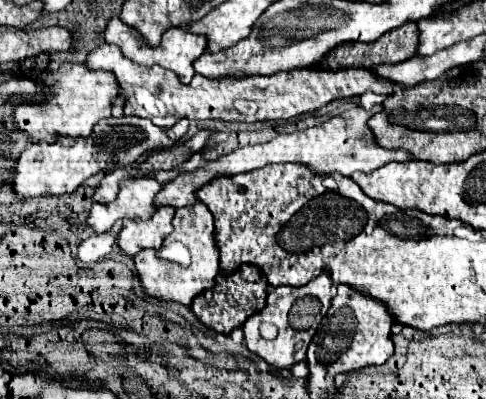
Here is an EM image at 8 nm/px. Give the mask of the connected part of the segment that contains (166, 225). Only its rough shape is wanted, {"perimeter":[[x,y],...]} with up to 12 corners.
{"perimeter":[[156,209],[148,221],[124,221],[120,249],[158,249],[172,233],[176,209]]}

